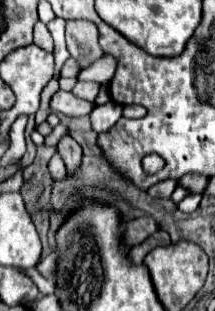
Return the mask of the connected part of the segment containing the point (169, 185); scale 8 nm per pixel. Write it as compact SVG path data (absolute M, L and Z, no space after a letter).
M163 180L163 182L157 182L155 186L151 186L147 192L153 196L153 198L171 198L173 190L177 188L177 180Z

